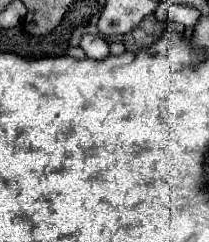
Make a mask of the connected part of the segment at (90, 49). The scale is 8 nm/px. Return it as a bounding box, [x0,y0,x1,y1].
[80,35,110,61]

